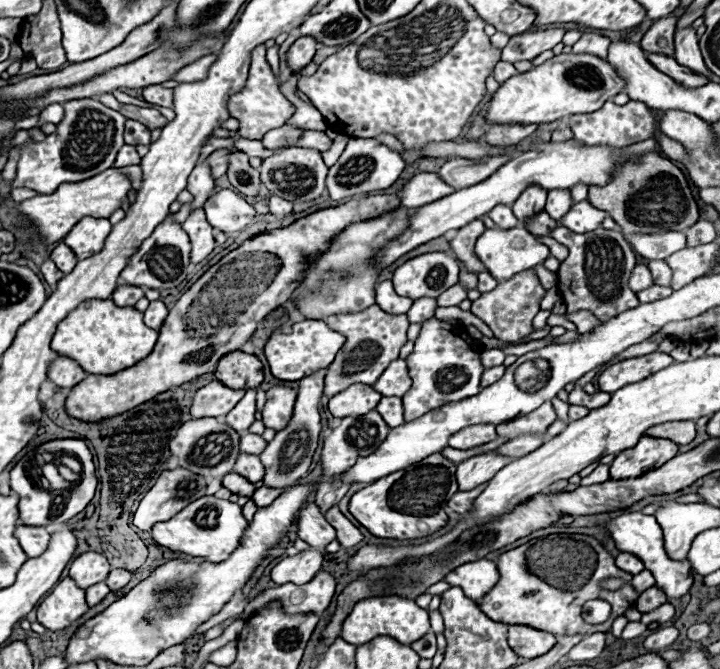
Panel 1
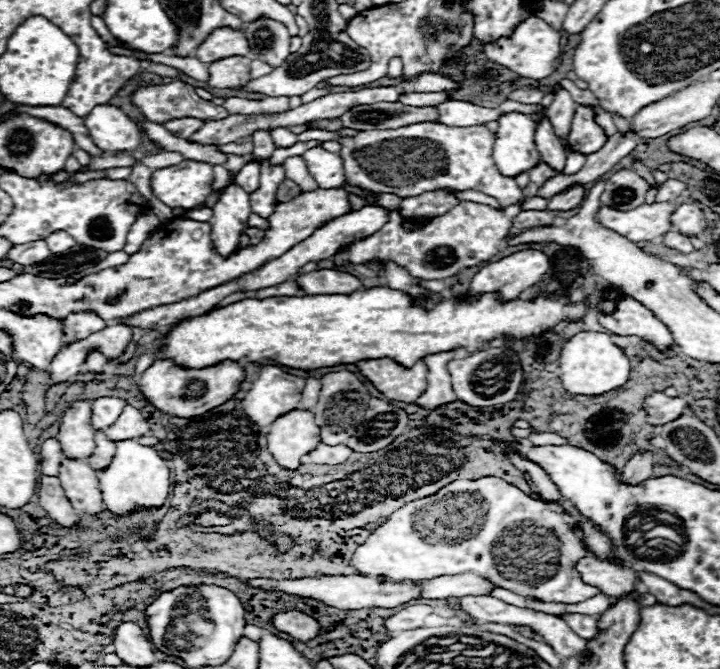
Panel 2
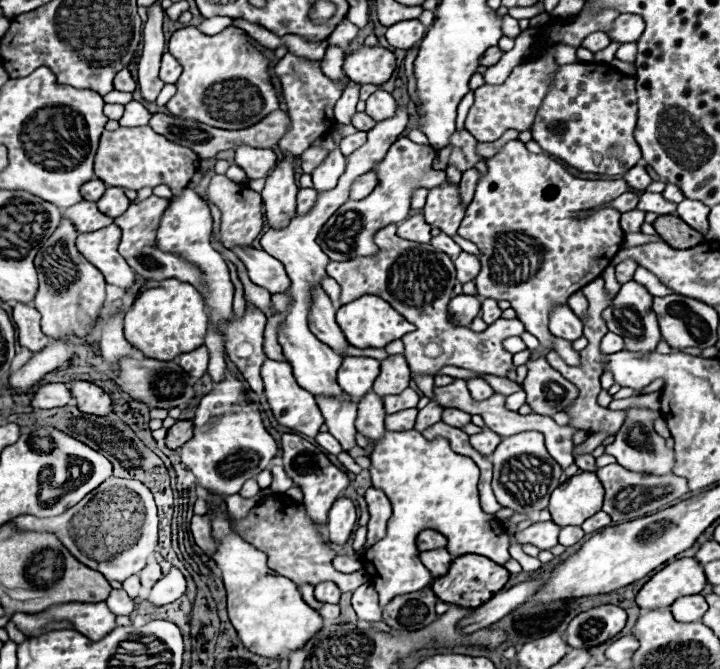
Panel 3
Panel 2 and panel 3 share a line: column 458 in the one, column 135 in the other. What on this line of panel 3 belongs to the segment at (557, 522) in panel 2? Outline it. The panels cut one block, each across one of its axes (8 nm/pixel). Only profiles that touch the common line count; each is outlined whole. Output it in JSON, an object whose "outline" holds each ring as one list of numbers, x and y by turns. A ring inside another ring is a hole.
{"outline":[[108,478,60,516,36,518,22,514,12,524,20,532,36,530,54,534,78,562,102,572,108,582,124,582,128,576,138,574,158,546,158,516,152,492,142,482,128,478]]}

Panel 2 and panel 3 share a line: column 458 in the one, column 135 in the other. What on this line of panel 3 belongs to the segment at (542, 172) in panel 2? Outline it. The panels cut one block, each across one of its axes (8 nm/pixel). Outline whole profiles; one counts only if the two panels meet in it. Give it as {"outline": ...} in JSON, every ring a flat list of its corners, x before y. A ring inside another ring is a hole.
{"outline":[[150,196,142,202,132,202,130,208,114,218,114,224,122,228,122,242,120,242,120,254,126,258,126,262,130,264,130,268,148,278,148,280,166,280,166,278,176,278,176,280,182,280,182,282,190,282,194,284,200,292,204,290,202,286,202,278,200,278,200,270,196,266,192,266,190,262,186,262,184,258,180,256,174,256,174,254,166,254,166,252,160,252,156,248,156,230,158,230,158,222,160,222,160,216,162,212,166,210,168,206,168,200,166,198,158,198,158,196]]}

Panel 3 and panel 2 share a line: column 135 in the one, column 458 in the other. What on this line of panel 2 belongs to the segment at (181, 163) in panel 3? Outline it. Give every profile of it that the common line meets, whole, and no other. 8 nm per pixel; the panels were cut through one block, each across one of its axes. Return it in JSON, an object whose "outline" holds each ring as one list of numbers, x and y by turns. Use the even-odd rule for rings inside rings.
{"outline":[[420,122,414,126,404,126,396,130,364,130,354,138,342,138,340,158,346,162,346,180,368,192,386,192,396,196,418,196,422,192,450,188,450,190,478,190,500,202,500,206,510,206,522,198,514,178,504,178,492,158,494,134,486,126,452,128,438,122]]}

